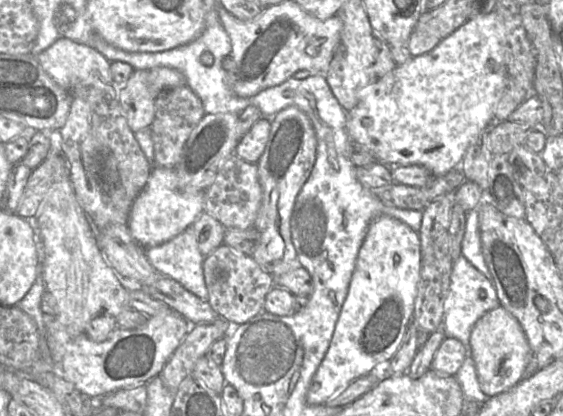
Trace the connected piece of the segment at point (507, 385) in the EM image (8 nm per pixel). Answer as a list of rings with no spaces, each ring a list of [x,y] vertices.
[[[501,305],[484,314],[475,323],[469,344],[480,389],[488,397],[513,388],[526,376],[530,358],[527,337],[516,318]]]

